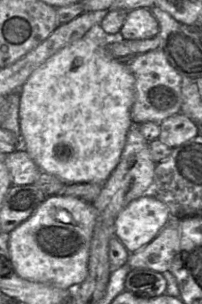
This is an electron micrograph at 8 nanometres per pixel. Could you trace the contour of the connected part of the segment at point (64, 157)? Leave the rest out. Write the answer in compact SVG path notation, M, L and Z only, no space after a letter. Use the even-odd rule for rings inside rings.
M87 36L77 40L51 56L46 62L32 72L20 87L18 120L21 132L21 148L24 148L41 171L60 178L65 184L100 183L104 184L120 162L128 132L133 126L131 109L135 100L135 77L128 63L110 57L105 50L105 41L97 37Z

